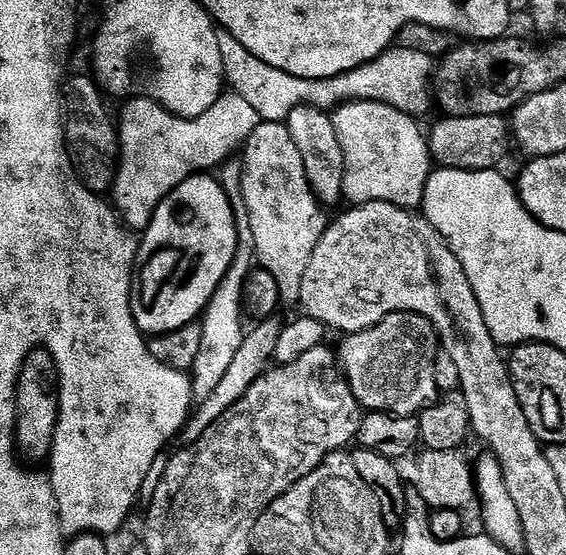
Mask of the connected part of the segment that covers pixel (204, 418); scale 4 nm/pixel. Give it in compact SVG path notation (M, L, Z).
M278 317L262 319L255 327L248 329L243 336L243 343L238 349L237 356L234 357L230 367L226 370L222 381L218 383L218 387L210 393L209 398L204 402L198 403L194 408L195 415L187 422L187 427L183 430L183 442L190 444L196 442L208 428L217 420L221 420L221 416L225 416L225 412L229 412L229 408L233 408L233 404L237 404L237 400L241 400L241 396L245 396L245 392L254 384L262 374L267 373L272 365L275 353L277 352L277 342L281 340L281 332L284 323L278 322Z

